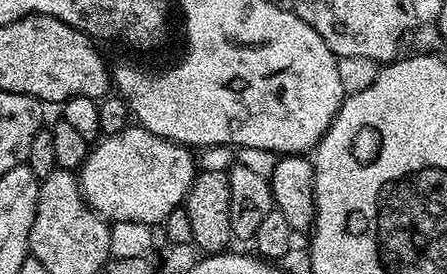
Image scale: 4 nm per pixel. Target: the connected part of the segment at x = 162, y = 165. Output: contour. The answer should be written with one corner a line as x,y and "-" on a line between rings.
132,123
128,128
118,131
117,133
107,134
103,139
97,140
91,146
88,159
80,166
78,170
78,180
80,183
81,194
93,213
107,219
109,222
115,223
117,221
133,221
134,223
142,223
149,227
159,226
166,219
166,215
170,215
170,211
181,208
184,203
184,198
188,195
188,189
192,186
192,181
195,179
198,172
198,161
194,156
193,150
187,145
179,145
177,141
167,141
165,137
154,135
150,131
140,128
139,125

